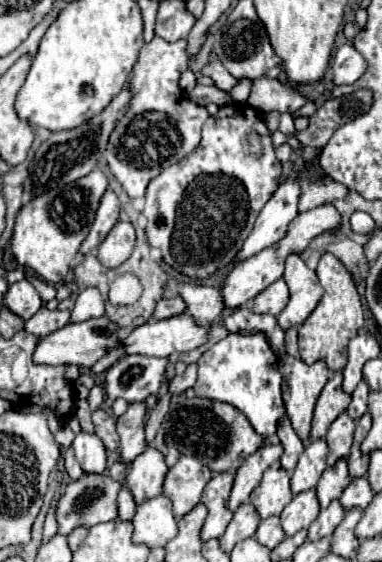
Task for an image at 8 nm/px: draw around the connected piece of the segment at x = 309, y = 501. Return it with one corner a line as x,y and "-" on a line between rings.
305,490
297,494
281,512
281,524
287,536
293,536
301,528
309,528
309,524
319,514
319,500
315,490

